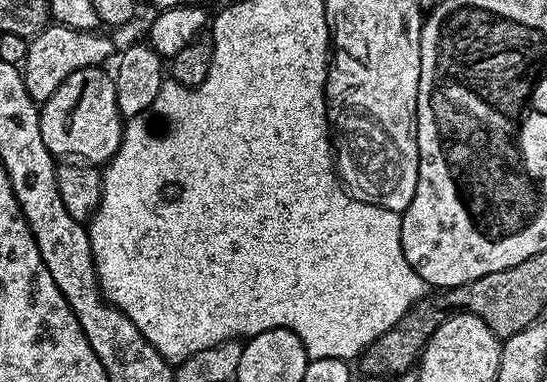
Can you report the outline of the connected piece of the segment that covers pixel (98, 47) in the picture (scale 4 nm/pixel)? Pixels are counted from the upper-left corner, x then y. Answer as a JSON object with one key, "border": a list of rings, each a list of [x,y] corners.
{"border":[[[51,22],[39,35],[29,40],[29,49],[23,65],[27,94],[31,94],[31,98],[40,106],[45,103],[47,98],[51,98],[51,94],[55,94],[55,90],[59,90],[59,86],[63,86],[63,82],[67,82],[67,78],[71,78],[71,74],[75,74],[75,70],[100,68],[106,63],[104,60],[111,59],[110,61],[112,61],[114,59],[114,56],[112,56],[113,40],[109,36],[104,36],[101,30],[84,32],[83,30],[75,30],[66,24]]]}

